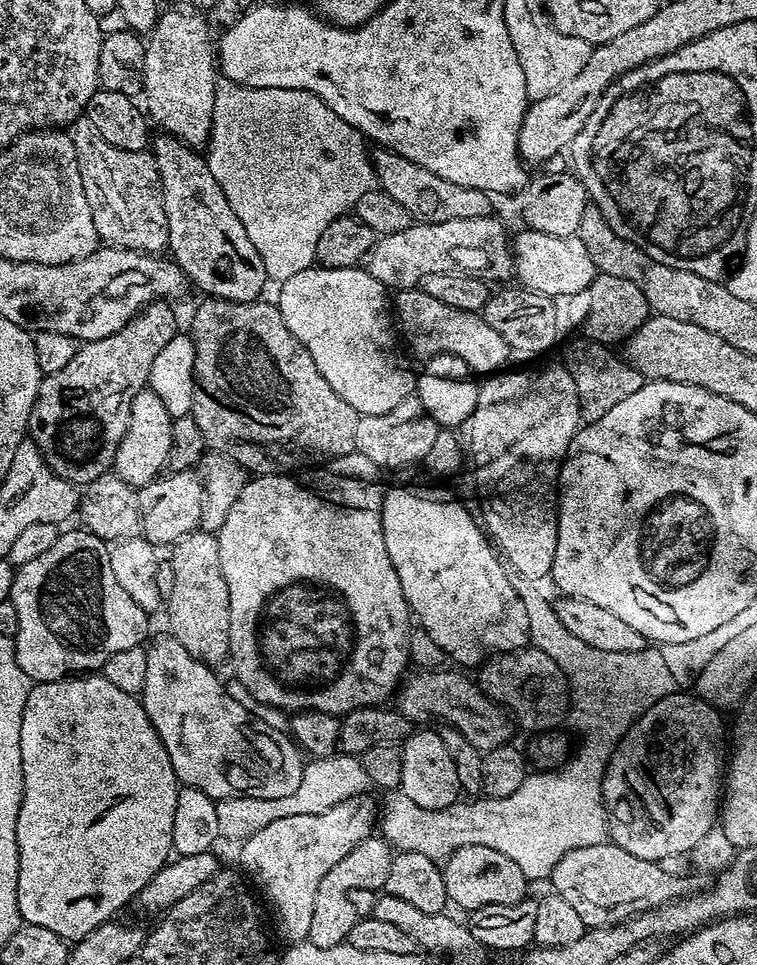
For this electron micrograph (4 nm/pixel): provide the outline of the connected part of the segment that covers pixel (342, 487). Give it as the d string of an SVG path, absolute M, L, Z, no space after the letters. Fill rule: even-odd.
M353 450L346 456L339 456L336 460L328 461L317 472L320 473L313 480L296 480L300 478L292 474L286 476L258 476L249 479L244 489L238 494L234 506L230 506L226 518L220 523L220 531L215 533L216 553L218 554L218 562L220 563L220 578L226 582L226 586L228 587L228 660L230 661L230 665L232 664L232 672L236 675L237 682L258 703L265 704L268 708L281 708L282 711L288 712L287 714L295 714L297 712L325 712L326 714L340 718L343 717L345 712L352 712L356 708L371 708L373 706L383 705L386 701L384 699L391 692L393 695L395 688L401 683L402 677L405 675L404 664L406 665L406 627L404 628L404 623L410 620L410 613L408 604L405 603L404 596L400 593L395 572L384 550L384 540L381 538L380 501L382 499L382 492L381 489L376 489L376 484L372 481L375 476L378 476L378 469L374 466L374 462L370 462L370 458L366 458L362 453Z

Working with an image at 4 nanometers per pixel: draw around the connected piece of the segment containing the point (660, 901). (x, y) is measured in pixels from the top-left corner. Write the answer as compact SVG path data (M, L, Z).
M611 842L581 844L578 850L571 849L570 854L558 858L550 875L551 891L560 896L562 902L568 903L578 918L582 918L585 929L621 924L640 912L678 900L681 896L691 896L701 891L700 881L701 877L696 874L666 874L657 861L634 858L634 854L626 854L622 846Z

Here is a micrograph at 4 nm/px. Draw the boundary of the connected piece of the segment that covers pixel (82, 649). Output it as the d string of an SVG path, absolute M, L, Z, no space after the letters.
M87 530L79 531L61 531L50 550L45 550L39 558L33 558L31 562L21 564L15 569L16 577L12 583L10 597L14 611L18 614L14 651L18 666L32 682L63 680L73 674L88 674L93 670L103 669L110 654L130 650L145 639L145 612L107 572L101 553L100 556L96 553L96 537Z

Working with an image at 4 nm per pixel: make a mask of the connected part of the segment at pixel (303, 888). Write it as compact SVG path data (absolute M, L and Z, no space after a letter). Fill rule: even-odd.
M361 794L330 806L330 810L322 810L322 814L294 814L294 818L278 818L278 822L262 826L262 830L246 837L239 845L239 867L243 875L254 888L256 883L255 891L261 897L264 895L268 899L276 915L276 924L288 942L300 942L307 937L319 880L354 846L358 846L358 842L373 835L377 820L378 804L368 794Z

